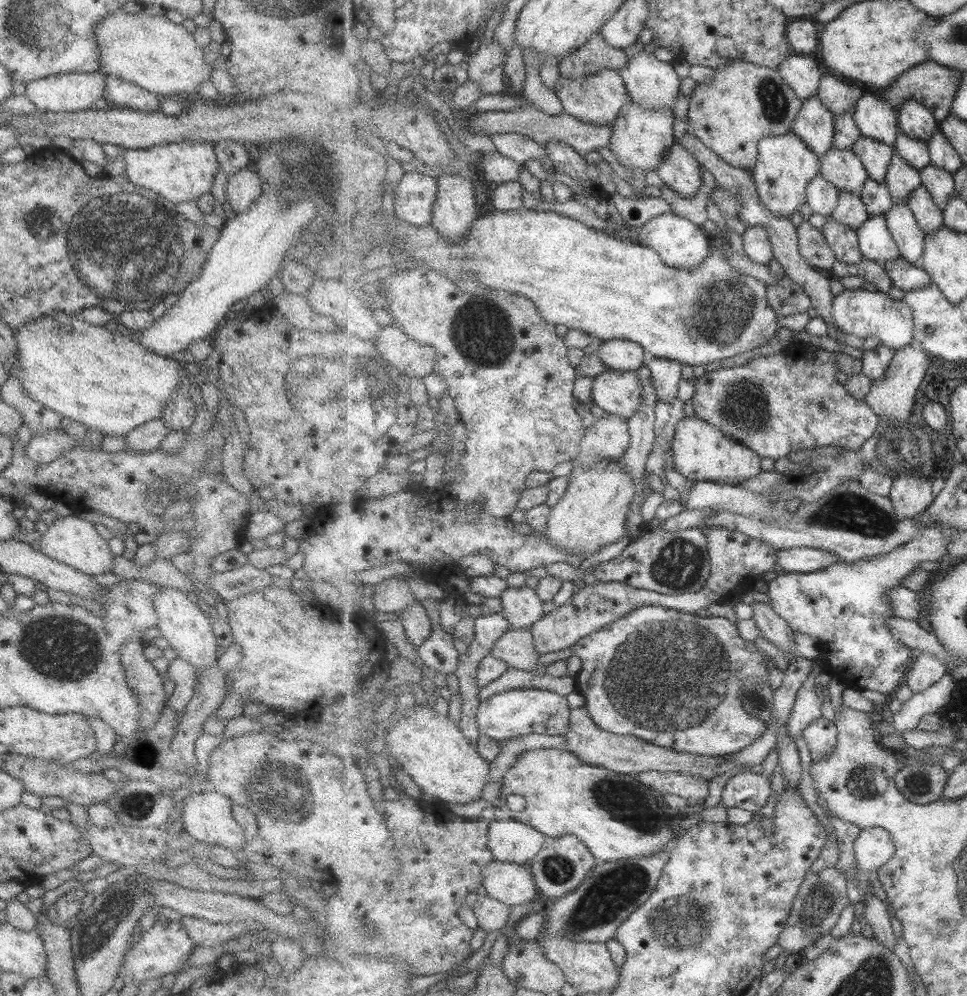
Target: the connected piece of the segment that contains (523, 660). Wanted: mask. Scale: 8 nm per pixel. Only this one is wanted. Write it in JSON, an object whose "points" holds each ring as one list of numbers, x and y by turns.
{"points":[[531,627,504,632,501,638,494,642,491,653,507,662,509,667,518,670,532,671,540,666,537,660,541,655,535,650]]}

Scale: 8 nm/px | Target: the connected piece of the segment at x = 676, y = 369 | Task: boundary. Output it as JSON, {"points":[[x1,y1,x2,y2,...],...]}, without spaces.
{"points":[[650,357,647,366,651,369,656,393,660,400,677,399,679,384,683,378,683,374,681,374,683,363,671,359]]}

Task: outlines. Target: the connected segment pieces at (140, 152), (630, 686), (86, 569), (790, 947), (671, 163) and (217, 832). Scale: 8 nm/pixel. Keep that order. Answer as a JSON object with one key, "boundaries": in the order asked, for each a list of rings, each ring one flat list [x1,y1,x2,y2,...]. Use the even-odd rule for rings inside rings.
{"boundaries":[[[182,140,143,149,124,149,124,175,129,183,159,194,171,204,196,201,201,195,211,193,218,162,213,150,214,142]],[[643,606,630,612,623,618,618,618,610,622,599,632,589,634,585,638,578,640,572,646,572,653,582,662,582,669,576,676,578,691,585,698,585,707,590,712,594,723,603,730,613,734,633,735,646,740,651,744,676,751,686,752,694,755,707,755,714,757,725,757,733,755,744,748,757,743,758,740,766,735,768,723,753,714,749,714,742,705,742,686,751,677,761,677,767,681,767,661,765,653,757,651,752,641,745,640,735,629,735,623,723,617,706,617,687,611,670,609,663,606]],[[59,516,48,525,47,532,41,535,39,549,44,556,61,562,83,574,99,575,111,572,113,554,107,541,100,538,95,531,94,524,77,516]],[[836,865,817,873,808,872,798,897,795,899,789,922,782,932,782,936,779,937,777,945,780,945,785,951,791,951,792,954,800,956,802,948,813,944,813,940,831,932,831,928,837,924,841,912,851,903,849,896,847,896,845,875,844,872,841,873,837,870]],[[677,142,657,171,666,187,685,198,691,198,703,184,702,163]],[[206,791,190,793,185,798,182,798,178,804,180,809,180,819,183,830,192,836,195,840,203,842,207,845,216,844,228,848,231,852,242,849,245,844,242,828,237,824,237,821,232,817,231,801,227,796,223,796,218,792]]]}

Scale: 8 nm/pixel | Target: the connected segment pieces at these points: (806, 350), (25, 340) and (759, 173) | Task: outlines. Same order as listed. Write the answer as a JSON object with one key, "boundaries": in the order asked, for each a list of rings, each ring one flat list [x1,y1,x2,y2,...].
{"boundaries":[[[801,340,767,357,756,356,741,365,705,372,696,380,691,403,695,408,695,416,719,427,738,443,751,447,761,458,775,461,799,450,805,450,809,456,831,445,857,451,877,432,881,420,871,405,856,399,837,380,834,375,837,370,841,371,835,363,835,352,807,345]],[[53,311,39,320,23,324,12,333,16,344,16,365,13,370,8,370,8,376,18,380,31,400,61,417,79,422,88,430,98,430,107,436,126,435,136,426,160,418,161,409,180,383,178,361,144,349,139,341,125,335,115,324,93,326,80,316]],[[793,132,762,138,758,146,758,163,752,171,760,199,778,217,791,218,799,206,807,203,807,185,821,175,822,157,807,146,807,143]]]}

